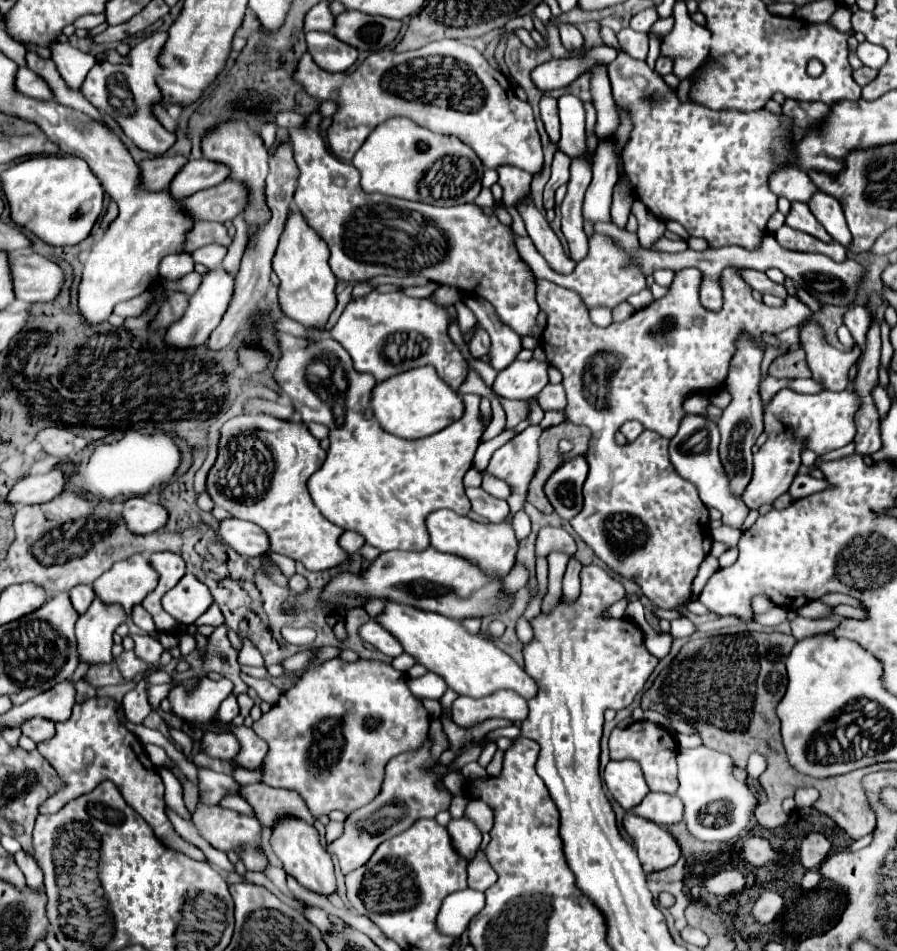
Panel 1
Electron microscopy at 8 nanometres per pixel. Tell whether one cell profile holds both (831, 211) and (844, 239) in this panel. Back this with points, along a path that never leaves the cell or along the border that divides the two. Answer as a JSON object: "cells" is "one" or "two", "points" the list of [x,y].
{"cells":"one","points":[[832,225]]}

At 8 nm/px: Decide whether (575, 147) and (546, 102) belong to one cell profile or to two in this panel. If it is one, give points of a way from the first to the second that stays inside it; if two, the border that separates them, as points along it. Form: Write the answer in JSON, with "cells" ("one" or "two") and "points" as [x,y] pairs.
{"cells":"two","points":[[557,98],[561,131],[561,137],[557,144]]}

